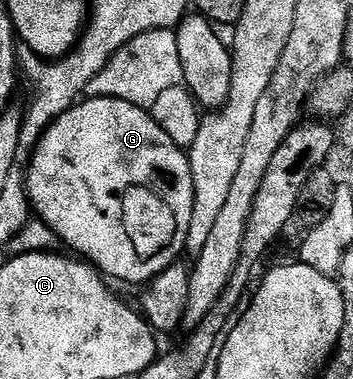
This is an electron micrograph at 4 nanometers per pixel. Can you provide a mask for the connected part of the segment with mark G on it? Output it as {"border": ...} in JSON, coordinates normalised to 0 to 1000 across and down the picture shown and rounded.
{"border":[[[272,253],[235,261],[181,301],[170,301],[170,311],[159,311],[159,322],[147,322],[147,332],[113,364],[85,414],[74,459],[74,509],[85,517],[85,544],[102,562],[105,578],[125,583],[156,612],[167,636],[201,654],[195,657],[201,668],[241,681],[289,720],[292,731],[314,741],[348,739],[357,749],[411,755],[465,712],[484,707],[513,678],[504,673],[527,665],[533,596],[544,586],[550,530],[550,472],[538,446],[538,414],[510,385],[499,385],[499,375],[487,375],[487,364],[476,364],[476,354],[465,354],[465,343],[453,343],[453,332],[416,288],[374,280],[374,269]]]}

